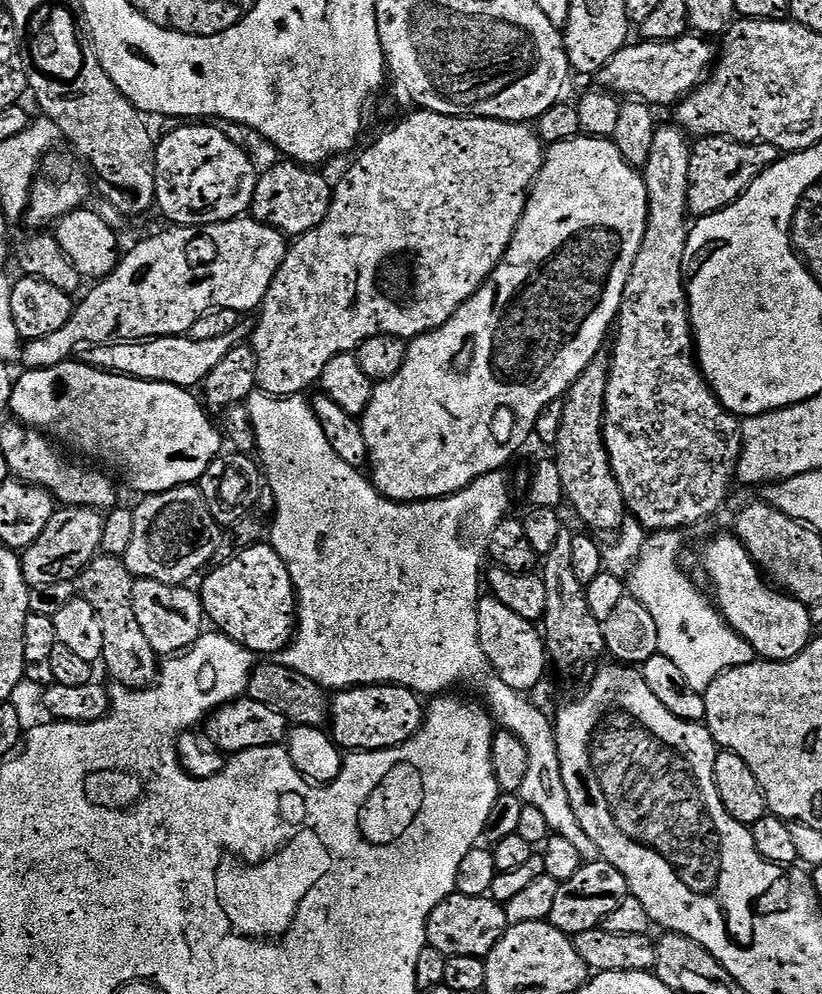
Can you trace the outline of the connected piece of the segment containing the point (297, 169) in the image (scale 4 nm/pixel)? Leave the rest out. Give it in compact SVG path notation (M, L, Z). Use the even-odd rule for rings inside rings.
M280 162L276 164L268 173L261 175L256 182L256 193L252 199L250 209L251 215L259 220L261 224L268 224L272 228L287 234L292 238L300 238L317 228L324 221L326 214L332 205L333 185L328 185L328 180L323 176L323 171L312 166L305 166L295 162Z

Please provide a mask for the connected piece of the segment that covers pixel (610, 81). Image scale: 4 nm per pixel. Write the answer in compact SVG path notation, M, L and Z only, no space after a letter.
M689 34L679 36L676 40L666 40L663 42L635 42L629 43L621 52L614 54L610 62L598 74L600 80L599 87L603 91L611 92L620 98L635 98L649 106L656 104L675 105L684 99L690 92L696 91L702 81L709 75L714 64L714 52L707 39L699 34Z

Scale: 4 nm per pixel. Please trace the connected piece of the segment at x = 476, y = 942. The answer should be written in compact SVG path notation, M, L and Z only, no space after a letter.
M448 896L428 919L428 943L441 952L441 957L479 956L487 958L498 946L498 942L508 931L508 914L505 905L488 896Z

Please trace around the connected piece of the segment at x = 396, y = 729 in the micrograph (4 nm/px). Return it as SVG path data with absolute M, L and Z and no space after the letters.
M367 684L337 691L330 700L330 735L341 749L349 753L397 748L424 724L426 708L420 703L422 700L417 693L399 688L397 684Z

